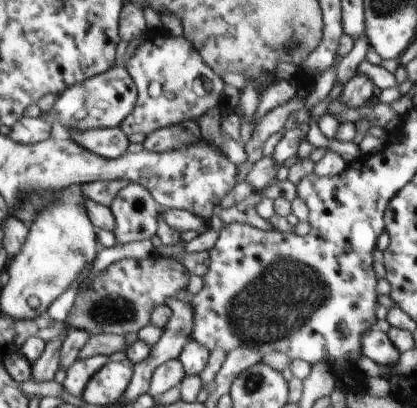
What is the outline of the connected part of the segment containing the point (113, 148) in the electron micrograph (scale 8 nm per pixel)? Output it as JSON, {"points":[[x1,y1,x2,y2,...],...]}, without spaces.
{"points":[[120,126,94,128,90,131,72,130,70,137,78,145,105,158,117,158,126,153,130,143]]}

